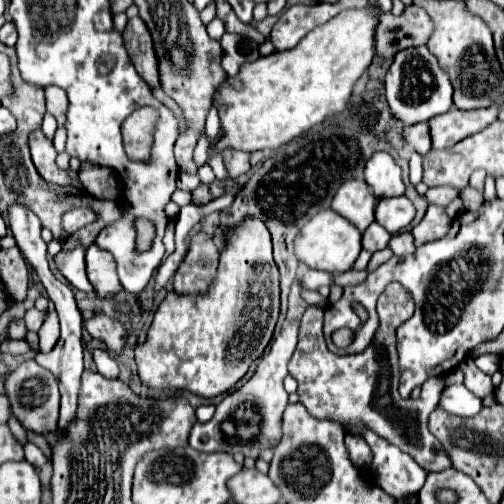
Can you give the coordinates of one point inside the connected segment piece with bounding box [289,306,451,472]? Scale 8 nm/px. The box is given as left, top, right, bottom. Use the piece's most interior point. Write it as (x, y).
(362, 388)

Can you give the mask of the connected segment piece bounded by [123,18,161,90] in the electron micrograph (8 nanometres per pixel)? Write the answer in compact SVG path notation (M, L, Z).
M131 18L127 22L127 28L123 30L123 40L137 74L149 84L151 90L159 90L159 60L155 56L151 34L147 32L147 26L141 18Z

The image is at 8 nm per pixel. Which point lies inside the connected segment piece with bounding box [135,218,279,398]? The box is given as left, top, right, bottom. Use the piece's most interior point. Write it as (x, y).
(205, 344)

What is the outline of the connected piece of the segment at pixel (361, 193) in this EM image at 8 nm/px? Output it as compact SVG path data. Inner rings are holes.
M347 180L333 196L333 210L351 220L361 232L375 220L377 198L365 180Z

